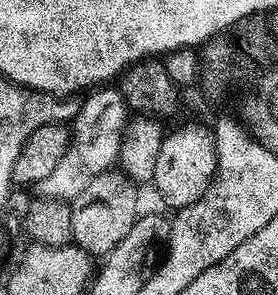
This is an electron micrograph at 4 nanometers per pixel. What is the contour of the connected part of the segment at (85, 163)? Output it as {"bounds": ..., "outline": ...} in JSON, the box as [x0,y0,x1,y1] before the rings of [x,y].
{"bounds":[36,87,128,202],"outline":[[[98,87],[89,94],[90,98],[82,101],[82,106],[72,122],[69,144],[56,167],[48,177],[36,186],[43,197],[51,197],[57,201],[73,202],[74,198],[92,183],[96,175],[107,172],[110,164],[115,164],[118,152],[122,147],[122,135],[128,124],[128,106],[125,97],[114,87]]]}

